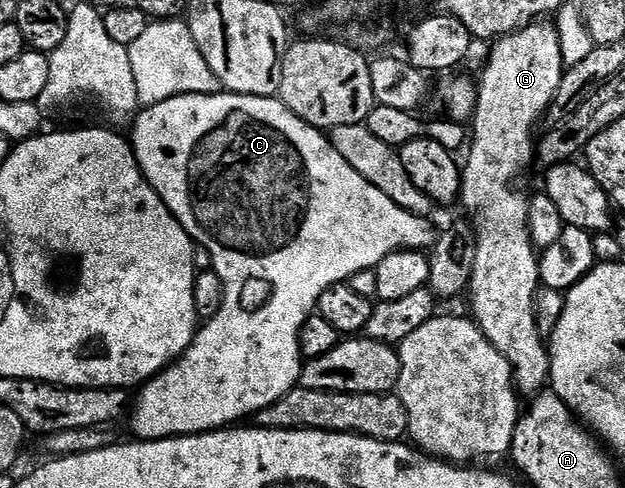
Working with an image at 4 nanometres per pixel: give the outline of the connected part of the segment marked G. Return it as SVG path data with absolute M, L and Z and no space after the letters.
M534 22L528 28L521 28L518 32L512 32L510 36L502 36L500 40L492 45L493 48L489 52L489 61L485 64L485 73L482 74L481 80L477 84L477 105L474 108L471 119L471 139L467 144L467 153L469 152L469 161L464 161L463 171L461 173L461 194L460 203L465 203L467 211L473 215L472 223L475 225L475 243L477 246L477 257L475 258L475 266L473 267L473 277L468 286L468 291L473 292L473 313L472 319L487 339L495 346L495 350L499 350L499 354L503 354L507 358L507 362L513 368L513 378L515 387L522 397L532 398L546 387L549 378L549 350L547 347L546 337L539 334L539 326L535 322L535 302L537 301L537 289L541 284L541 265L539 263L538 249L534 248L531 242L531 234L529 233L529 196L526 193L513 192L513 183L524 174L535 160L535 136L533 140L533 131L537 128L537 123L542 119L546 119L553 100L557 97L557 91L561 85L561 78L565 63L563 62L563 54L559 50L559 34L556 27L549 22Z

